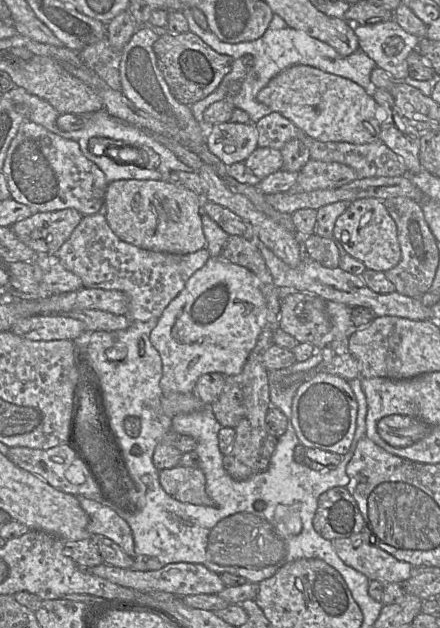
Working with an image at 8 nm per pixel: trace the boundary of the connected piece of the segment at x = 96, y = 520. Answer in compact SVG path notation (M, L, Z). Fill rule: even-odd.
M76 496L89 518L91 535L104 535L113 540L130 557L135 557L134 539L129 524L109 506L84 496Z

